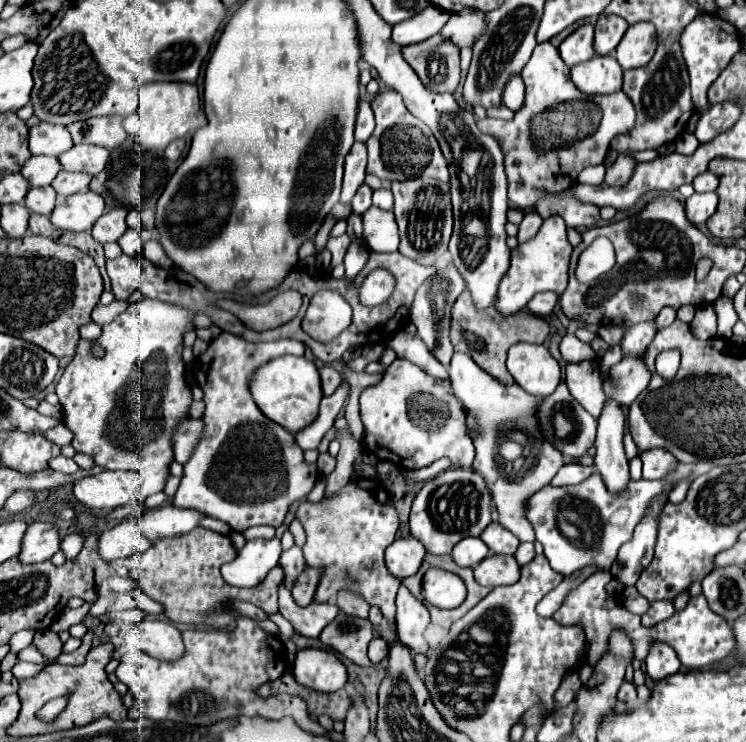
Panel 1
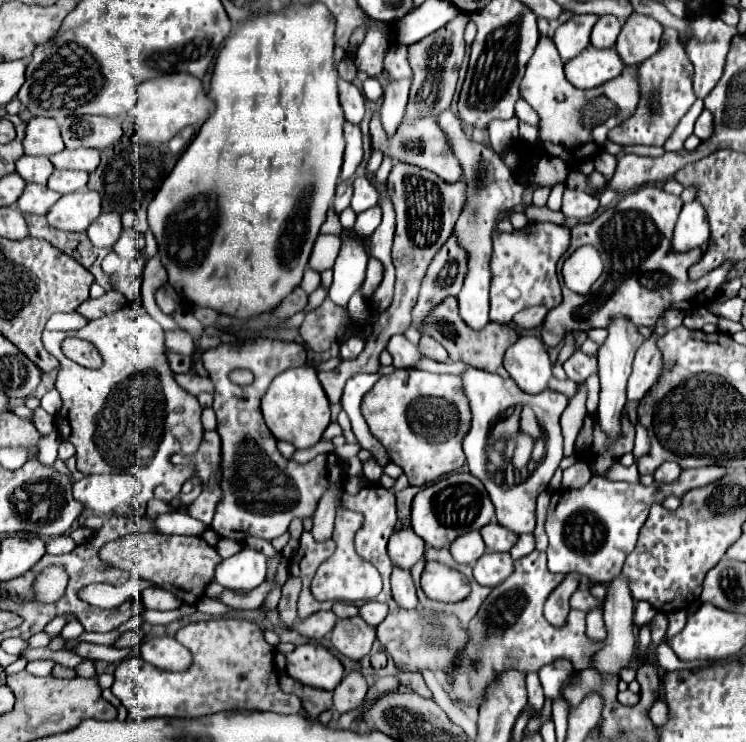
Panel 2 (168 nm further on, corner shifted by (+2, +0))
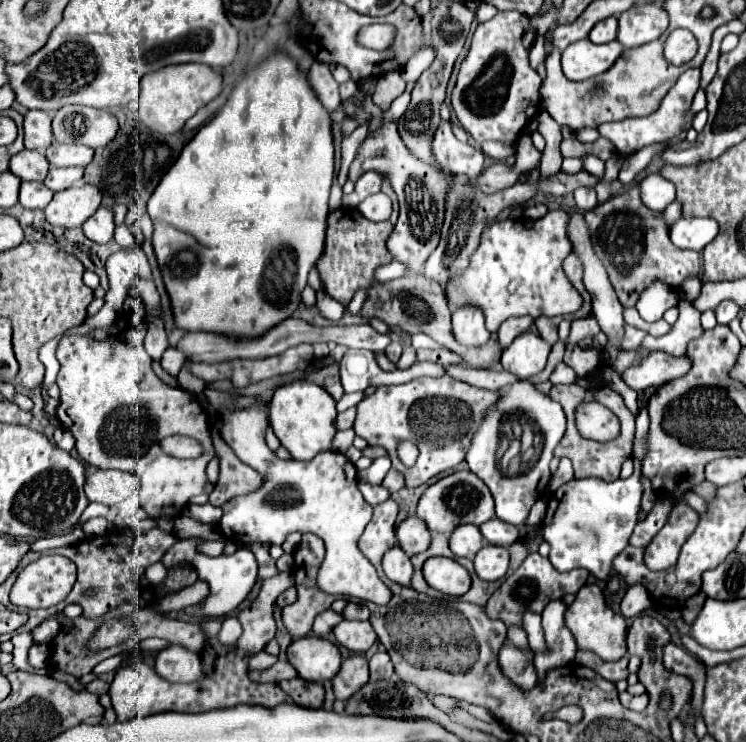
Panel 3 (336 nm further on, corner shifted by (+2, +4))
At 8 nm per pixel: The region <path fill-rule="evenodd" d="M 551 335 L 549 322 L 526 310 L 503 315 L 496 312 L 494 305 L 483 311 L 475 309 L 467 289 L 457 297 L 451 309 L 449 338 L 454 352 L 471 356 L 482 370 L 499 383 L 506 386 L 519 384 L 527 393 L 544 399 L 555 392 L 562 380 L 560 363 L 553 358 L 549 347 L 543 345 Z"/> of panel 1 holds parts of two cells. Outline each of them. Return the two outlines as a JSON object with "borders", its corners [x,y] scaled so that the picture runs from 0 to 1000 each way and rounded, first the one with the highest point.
{"borders":[[[[626,389],[613,400],[605,416],[602,456],[609,474],[621,474],[631,480],[646,499],[678,520],[690,516],[678,495],[681,473],[686,466],[694,462],[729,464],[739,451],[736,434],[705,418],[693,420],[693,423],[674,425],[665,420],[662,411],[647,419],[637,416],[631,395]]],[[[694,462],[681,473],[680,500],[706,530],[737,534],[753,512],[751,489],[728,464]]]]}

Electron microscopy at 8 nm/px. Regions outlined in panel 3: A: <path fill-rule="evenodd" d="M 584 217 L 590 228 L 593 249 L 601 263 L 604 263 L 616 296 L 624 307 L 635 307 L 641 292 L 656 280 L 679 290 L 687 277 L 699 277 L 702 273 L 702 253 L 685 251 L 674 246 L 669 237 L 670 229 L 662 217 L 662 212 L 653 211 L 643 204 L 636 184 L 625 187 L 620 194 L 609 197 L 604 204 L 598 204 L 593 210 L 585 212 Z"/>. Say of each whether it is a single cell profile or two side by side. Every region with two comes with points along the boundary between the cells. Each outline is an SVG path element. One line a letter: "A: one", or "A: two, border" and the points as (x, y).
A: one

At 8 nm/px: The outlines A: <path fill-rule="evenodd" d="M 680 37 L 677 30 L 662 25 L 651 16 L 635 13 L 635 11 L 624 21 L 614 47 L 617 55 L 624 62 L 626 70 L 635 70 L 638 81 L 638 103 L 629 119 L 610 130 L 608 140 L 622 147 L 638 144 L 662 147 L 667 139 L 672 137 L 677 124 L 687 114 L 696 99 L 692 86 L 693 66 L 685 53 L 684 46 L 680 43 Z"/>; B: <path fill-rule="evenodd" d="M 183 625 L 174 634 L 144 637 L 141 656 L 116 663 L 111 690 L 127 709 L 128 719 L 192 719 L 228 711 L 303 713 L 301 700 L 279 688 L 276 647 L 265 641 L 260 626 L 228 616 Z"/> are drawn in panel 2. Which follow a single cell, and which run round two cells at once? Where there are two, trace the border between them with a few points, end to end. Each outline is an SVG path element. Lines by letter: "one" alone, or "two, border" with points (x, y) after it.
A: two, border (663, 25), (662, 42), (657, 51), (634, 69)
B: two, border (174, 633), (175, 638), (191, 654), (191, 663), (184, 669), (157, 668), (140, 656)

